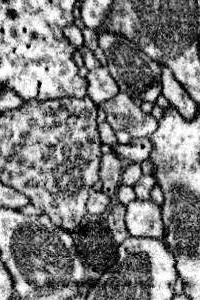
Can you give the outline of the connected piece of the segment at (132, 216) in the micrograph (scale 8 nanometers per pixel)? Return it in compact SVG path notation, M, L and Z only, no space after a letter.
M132 200L126 206L126 226L130 236L162 238L162 208L154 200Z

